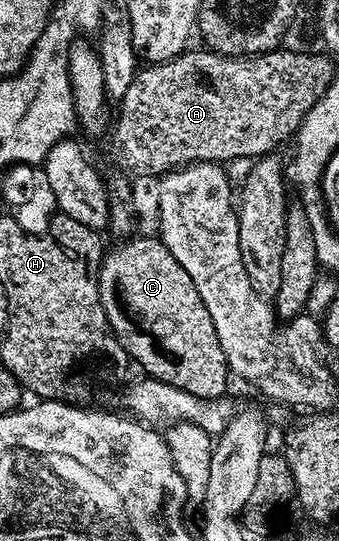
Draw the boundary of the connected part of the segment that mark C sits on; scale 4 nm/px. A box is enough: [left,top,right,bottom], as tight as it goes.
[98,236,228,399]

